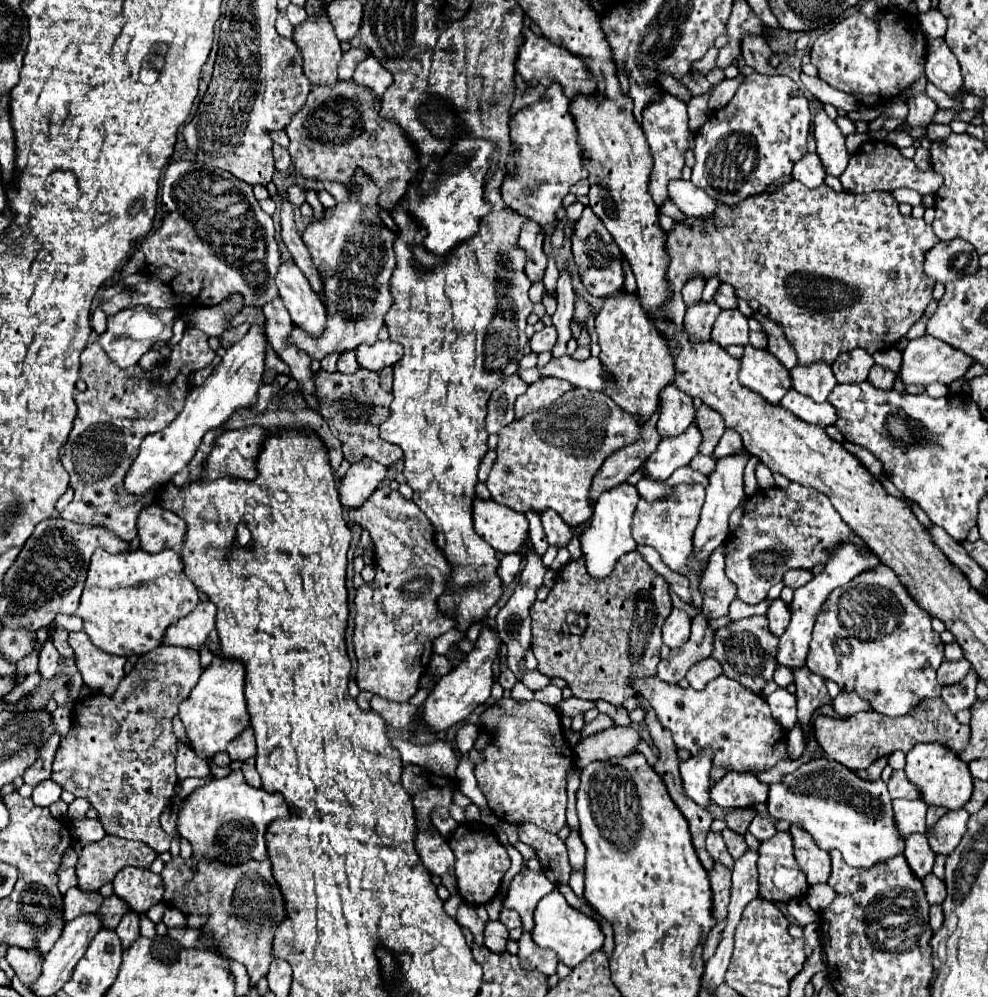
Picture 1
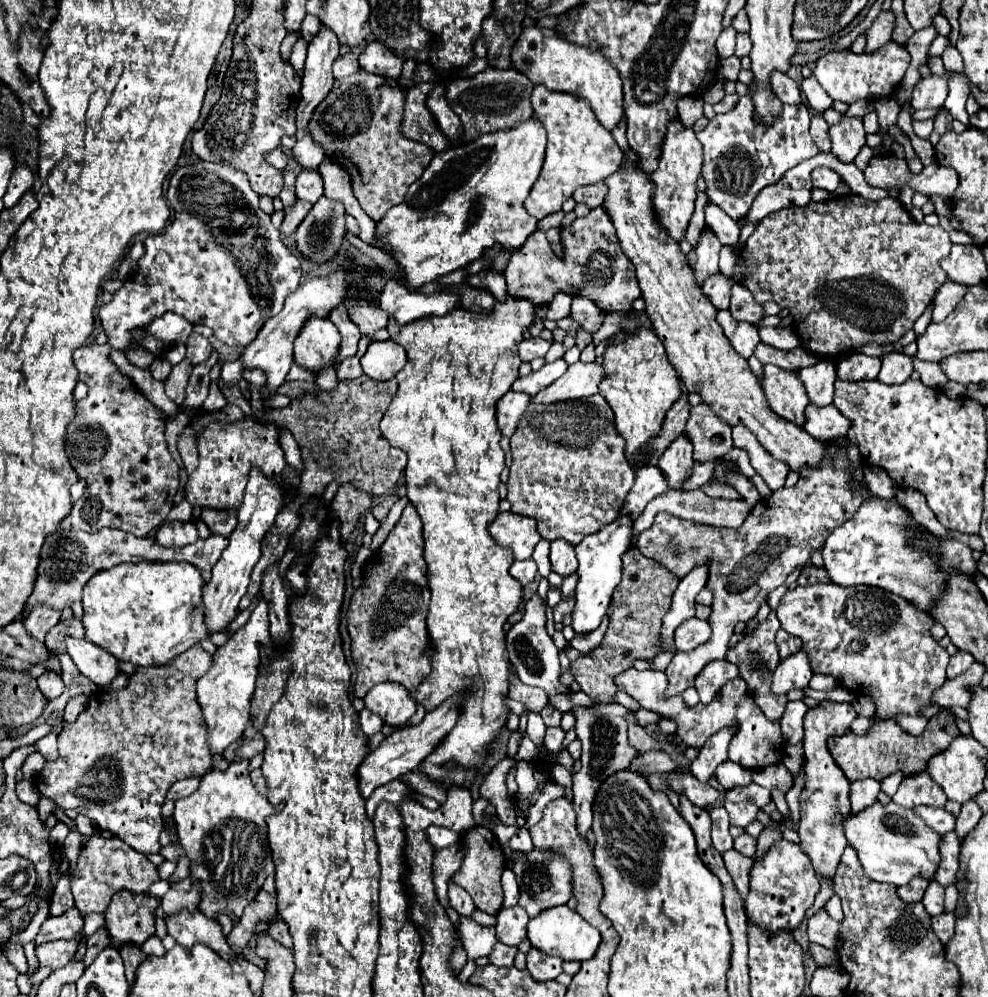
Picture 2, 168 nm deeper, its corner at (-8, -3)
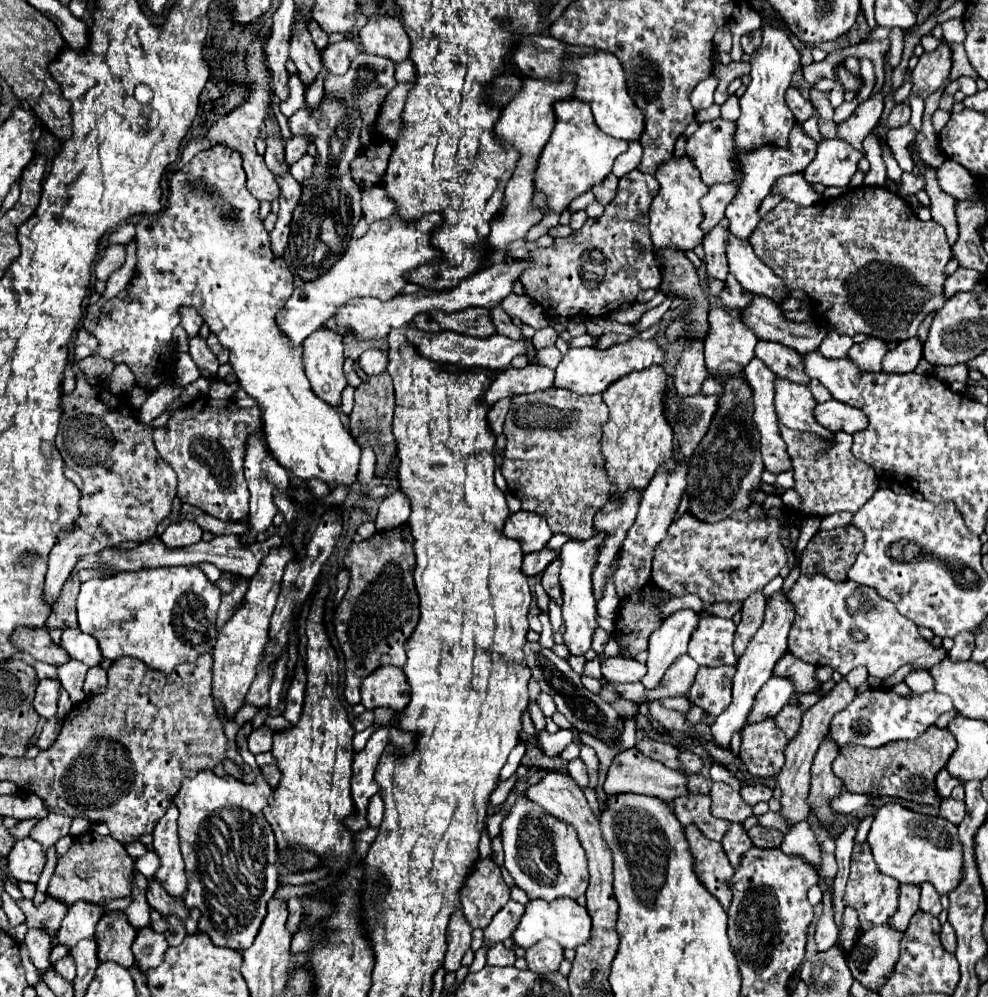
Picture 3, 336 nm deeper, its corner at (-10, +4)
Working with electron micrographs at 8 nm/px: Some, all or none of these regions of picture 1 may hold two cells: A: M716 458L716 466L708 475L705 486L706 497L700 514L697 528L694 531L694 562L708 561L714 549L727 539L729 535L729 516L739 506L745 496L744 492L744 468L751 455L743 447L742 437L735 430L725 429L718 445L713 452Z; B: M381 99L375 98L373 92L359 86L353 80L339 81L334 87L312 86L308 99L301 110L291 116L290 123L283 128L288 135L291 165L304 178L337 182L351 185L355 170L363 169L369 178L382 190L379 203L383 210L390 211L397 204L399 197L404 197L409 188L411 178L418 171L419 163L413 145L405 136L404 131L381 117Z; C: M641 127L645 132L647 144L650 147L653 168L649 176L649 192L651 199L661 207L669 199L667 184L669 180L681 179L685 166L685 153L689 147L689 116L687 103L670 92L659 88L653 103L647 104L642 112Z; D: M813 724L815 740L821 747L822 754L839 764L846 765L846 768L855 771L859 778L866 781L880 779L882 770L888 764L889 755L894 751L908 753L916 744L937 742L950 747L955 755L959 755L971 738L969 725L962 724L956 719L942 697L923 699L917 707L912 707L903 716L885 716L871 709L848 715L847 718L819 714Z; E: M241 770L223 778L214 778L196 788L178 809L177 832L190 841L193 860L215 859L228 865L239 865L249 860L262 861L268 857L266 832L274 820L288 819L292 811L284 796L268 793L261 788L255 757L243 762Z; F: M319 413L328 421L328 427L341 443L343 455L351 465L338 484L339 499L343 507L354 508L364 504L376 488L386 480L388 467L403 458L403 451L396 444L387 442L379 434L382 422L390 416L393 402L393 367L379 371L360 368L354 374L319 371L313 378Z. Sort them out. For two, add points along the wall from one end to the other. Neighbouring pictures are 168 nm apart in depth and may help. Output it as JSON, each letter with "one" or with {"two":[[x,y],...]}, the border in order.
{"A":{"two":[[743,447],[729,454],[716,458]]},"B":"one","C":"one","D":{"two":[[888,755],[883,755],[867,767],[855,771]]},"E":{"two":[[241,770],[243,778],[247,783],[253,787],[260,788]]},"F":{"two":[[351,463],[367,456],[376,459],[387,467]]}}

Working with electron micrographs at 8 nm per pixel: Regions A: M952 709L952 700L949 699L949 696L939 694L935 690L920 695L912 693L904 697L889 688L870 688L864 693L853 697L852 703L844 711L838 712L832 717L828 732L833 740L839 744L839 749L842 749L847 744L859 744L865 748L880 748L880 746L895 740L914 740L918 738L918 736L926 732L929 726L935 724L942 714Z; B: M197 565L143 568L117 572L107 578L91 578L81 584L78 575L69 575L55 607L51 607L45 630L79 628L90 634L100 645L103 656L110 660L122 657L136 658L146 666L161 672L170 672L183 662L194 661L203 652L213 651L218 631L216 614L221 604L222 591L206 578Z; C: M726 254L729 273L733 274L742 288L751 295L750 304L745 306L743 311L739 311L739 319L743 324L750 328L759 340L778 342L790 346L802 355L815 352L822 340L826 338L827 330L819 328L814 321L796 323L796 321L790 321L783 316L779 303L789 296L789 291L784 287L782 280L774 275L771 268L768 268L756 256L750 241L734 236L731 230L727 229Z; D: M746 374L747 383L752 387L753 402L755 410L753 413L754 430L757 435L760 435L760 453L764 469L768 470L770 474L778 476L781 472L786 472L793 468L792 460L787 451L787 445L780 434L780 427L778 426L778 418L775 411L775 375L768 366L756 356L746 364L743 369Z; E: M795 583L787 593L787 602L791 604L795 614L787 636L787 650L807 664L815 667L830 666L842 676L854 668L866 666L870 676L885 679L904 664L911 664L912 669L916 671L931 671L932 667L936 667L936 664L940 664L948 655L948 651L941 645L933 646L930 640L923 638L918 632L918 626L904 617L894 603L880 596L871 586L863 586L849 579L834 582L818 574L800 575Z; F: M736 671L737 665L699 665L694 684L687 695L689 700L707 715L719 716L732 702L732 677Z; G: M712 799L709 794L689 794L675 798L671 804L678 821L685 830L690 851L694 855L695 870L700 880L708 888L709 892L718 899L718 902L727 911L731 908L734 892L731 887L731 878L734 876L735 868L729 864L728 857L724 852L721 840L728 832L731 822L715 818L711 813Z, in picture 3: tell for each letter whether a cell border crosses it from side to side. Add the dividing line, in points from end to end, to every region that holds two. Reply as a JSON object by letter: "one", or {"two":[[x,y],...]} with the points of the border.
{"A":"one","B":{"two":[[81,584],[76,598],[77,627]]},"C":{"two":[[751,295],[753,293],[765,295],[778,304]]},"D":"one","E":"one","F":"one","G":{"two":[[685,827],[692,822],[707,837],[720,842]]}}

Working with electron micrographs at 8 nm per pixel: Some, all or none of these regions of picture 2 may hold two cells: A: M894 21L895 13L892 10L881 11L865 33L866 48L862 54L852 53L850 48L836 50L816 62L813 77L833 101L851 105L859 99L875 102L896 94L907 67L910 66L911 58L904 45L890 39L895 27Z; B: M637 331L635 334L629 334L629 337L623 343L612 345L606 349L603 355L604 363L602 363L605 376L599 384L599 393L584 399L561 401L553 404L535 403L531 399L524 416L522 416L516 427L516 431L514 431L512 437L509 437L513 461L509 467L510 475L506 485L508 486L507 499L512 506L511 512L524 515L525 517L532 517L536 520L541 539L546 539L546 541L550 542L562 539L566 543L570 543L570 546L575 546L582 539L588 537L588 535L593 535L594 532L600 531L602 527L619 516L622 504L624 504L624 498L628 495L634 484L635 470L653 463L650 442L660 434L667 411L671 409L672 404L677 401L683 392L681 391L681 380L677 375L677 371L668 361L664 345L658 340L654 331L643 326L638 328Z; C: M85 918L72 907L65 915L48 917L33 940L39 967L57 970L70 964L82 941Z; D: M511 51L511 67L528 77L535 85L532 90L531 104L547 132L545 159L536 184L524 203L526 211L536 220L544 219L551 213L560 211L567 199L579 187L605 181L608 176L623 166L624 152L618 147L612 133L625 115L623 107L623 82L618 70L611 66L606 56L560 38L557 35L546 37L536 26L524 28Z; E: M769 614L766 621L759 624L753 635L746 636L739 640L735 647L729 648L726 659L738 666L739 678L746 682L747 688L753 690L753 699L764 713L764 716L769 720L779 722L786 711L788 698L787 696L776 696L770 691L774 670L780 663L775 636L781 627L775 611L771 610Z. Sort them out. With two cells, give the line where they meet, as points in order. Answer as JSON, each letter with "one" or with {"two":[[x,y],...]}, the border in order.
{"A":{"two":[[891,40],[888,40],[872,52],[864,52]]},"B":{"two":[[599,391],[611,409],[613,427],[624,442],[623,453],[625,459],[634,470]]},"C":{"two":[[80,934],[74,938],[60,938],[37,944]]},"D":{"two":[[535,85],[542,84],[582,98],[595,118],[610,131]]},"E":"one"}

